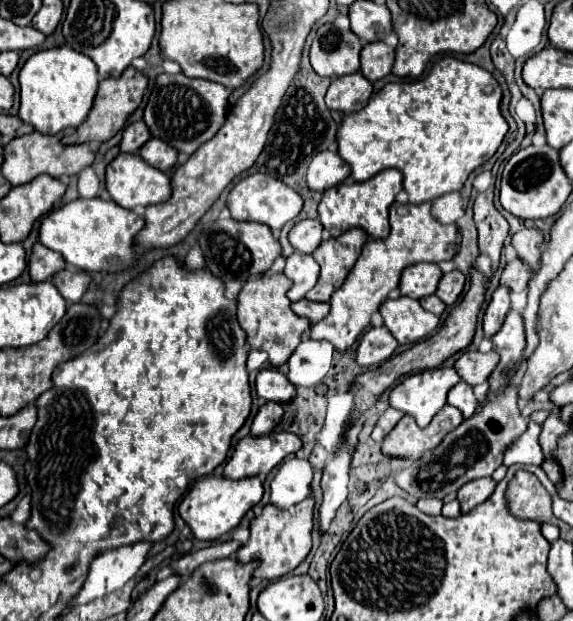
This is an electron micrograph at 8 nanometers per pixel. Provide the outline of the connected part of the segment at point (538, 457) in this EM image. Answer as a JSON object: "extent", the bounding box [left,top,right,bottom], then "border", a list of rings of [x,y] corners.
{"extent":[504,421,544,467],"border":[[[528,421],[528,429],[520,435],[520,439],[510,445],[506,449],[506,455],[504,455],[504,465],[510,467],[514,463],[518,465],[542,465],[544,461],[544,453],[540,449],[540,443],[538,443],[538,435],[540,435],[542,427],[534,421]]]}

